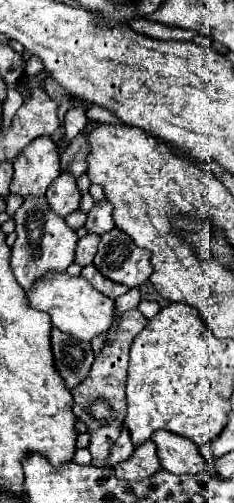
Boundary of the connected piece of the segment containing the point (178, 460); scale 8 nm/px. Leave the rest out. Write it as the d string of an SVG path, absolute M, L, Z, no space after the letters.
M159 429L151 435L151 441L157 445L159 463L163 469L177 475L195 475L199 471L211 471L213 475L217 475L215 469L207 465L207 461L201 455L201 449L191 439Z

